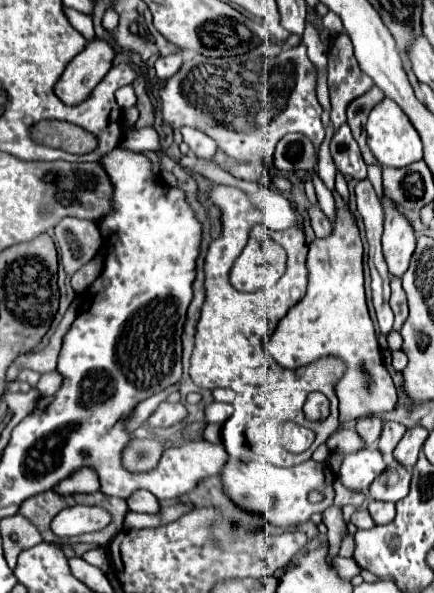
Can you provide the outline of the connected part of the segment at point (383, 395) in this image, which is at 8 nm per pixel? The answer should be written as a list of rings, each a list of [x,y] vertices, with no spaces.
[[[338,191],[332,193],[336,201],[336,221],[334,229],[328,237],[324,239],[314,239],[310,243],[310,253],[308,253],[308,291],[300,303],[296,303],[286,317],[278,323],[280,327],[270,335],[266,341],[266,351],[274,361],[278,361],[282,367],[288,369],[298,369],[304,365],[310,365],[312,361],[318,361],[322,357],[340,357],[346,365],[346,371],[342,379],[336,383],[334,391],[340,401],[340,423],[346,421],[356,421],[362,417],[372,417],[380,415],[386,411],[392,411],[396,407],[396,387],[382,363],[382,355],[378,349],[374,325],[366,307],[366,293],[364,293],[364,269],[362,269],[362,239],[360,239],[360,229],[356,225],[354,213],[348,209],[344,199],[338,195]]]

